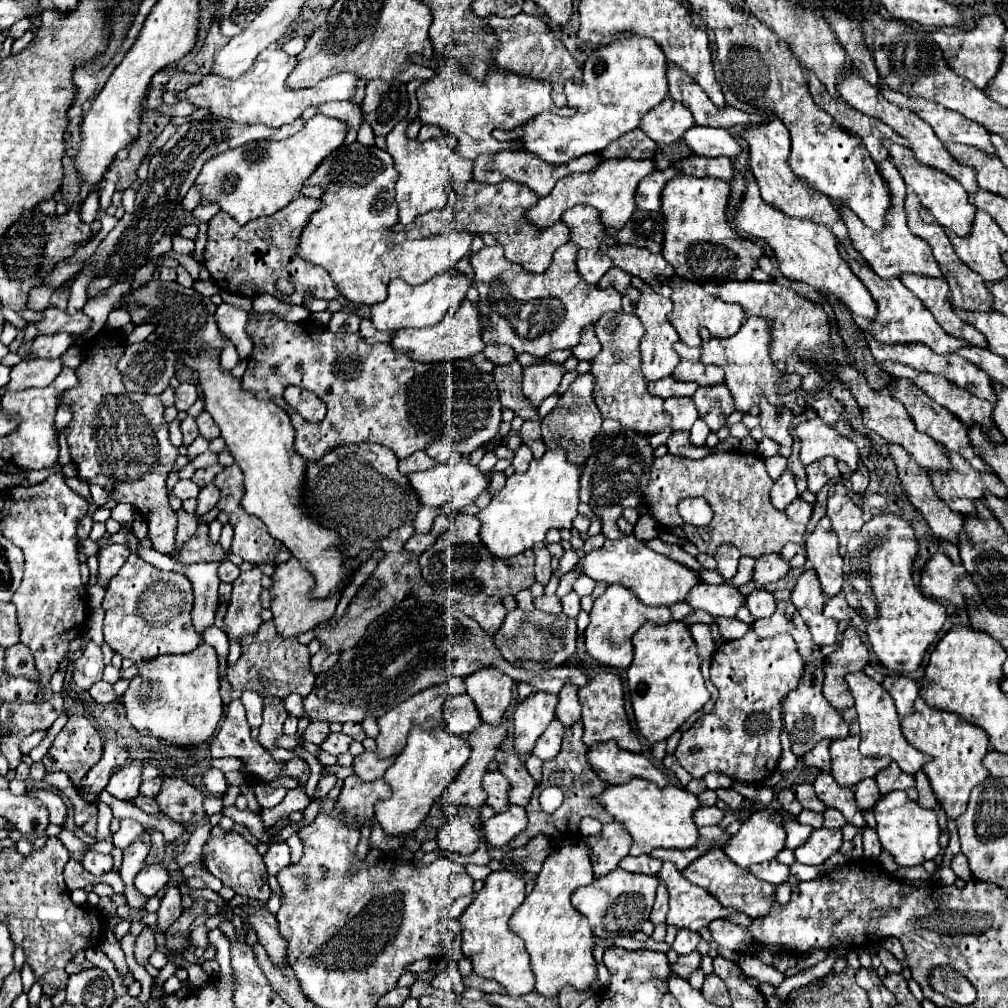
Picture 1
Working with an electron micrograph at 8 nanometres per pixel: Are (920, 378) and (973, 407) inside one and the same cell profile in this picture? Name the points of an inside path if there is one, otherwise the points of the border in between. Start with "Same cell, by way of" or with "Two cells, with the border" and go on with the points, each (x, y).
Same cell, by way of (967, 413)

